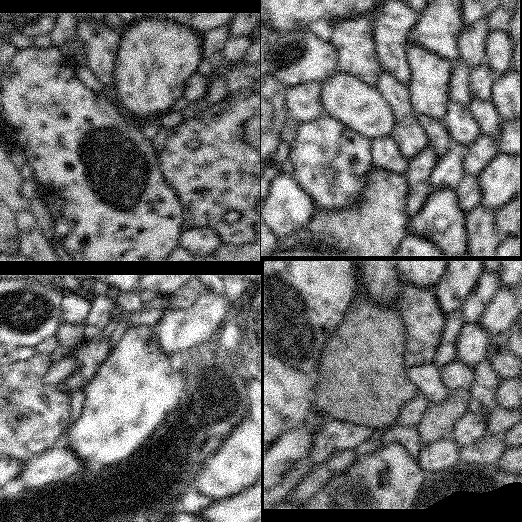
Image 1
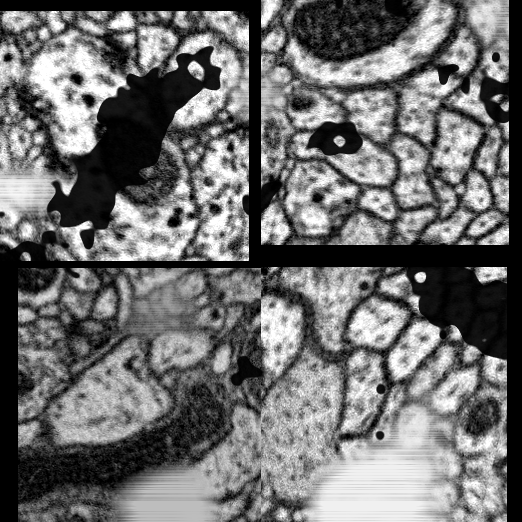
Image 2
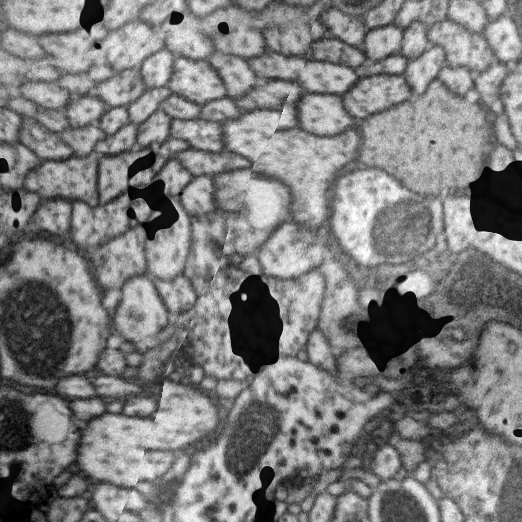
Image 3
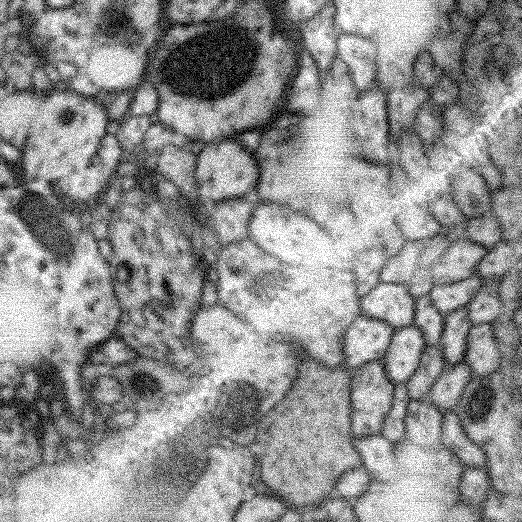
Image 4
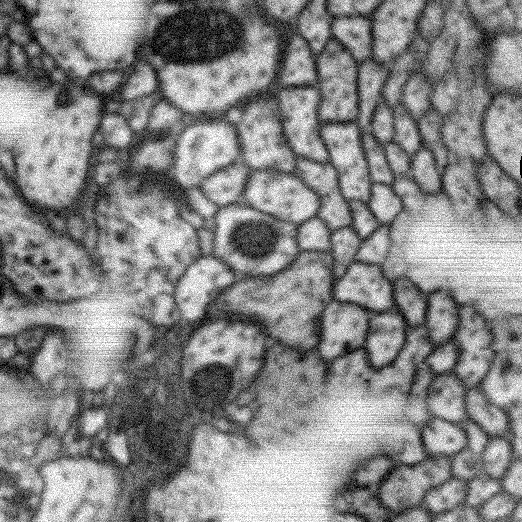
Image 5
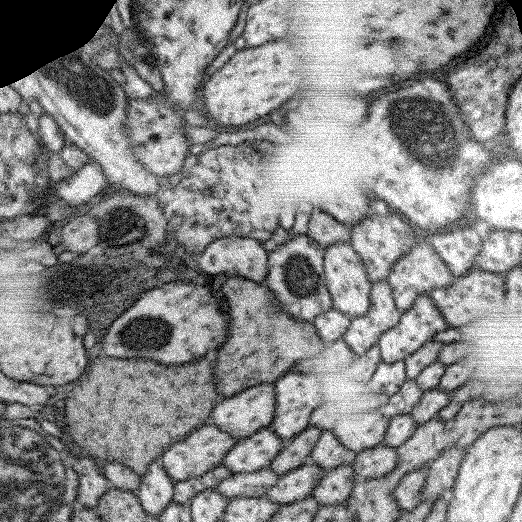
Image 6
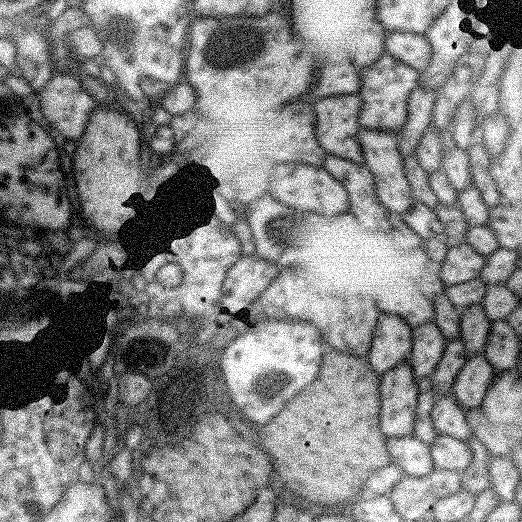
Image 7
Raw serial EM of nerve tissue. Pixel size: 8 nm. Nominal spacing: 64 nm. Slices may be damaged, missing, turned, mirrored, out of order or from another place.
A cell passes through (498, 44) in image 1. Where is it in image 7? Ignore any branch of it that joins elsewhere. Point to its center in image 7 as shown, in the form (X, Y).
(455, 162)

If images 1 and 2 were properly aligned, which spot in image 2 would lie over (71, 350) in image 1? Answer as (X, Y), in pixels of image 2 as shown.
(74, 325)

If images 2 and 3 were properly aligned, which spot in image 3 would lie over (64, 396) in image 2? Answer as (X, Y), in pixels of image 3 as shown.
(516, 424)

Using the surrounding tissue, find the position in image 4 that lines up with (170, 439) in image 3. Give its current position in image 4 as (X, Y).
(36, 147)

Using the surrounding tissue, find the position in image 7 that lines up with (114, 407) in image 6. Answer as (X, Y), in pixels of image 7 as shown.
(321, 449)

